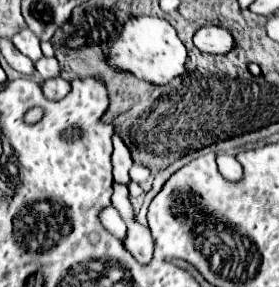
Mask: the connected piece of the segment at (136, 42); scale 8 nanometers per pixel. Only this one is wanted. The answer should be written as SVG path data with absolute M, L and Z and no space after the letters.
M130 17L122 29L122 35L108 49L108 64L116 71L130 71L138 79L164 85L186 69L186 47L176 35L176 29L160 17Z

